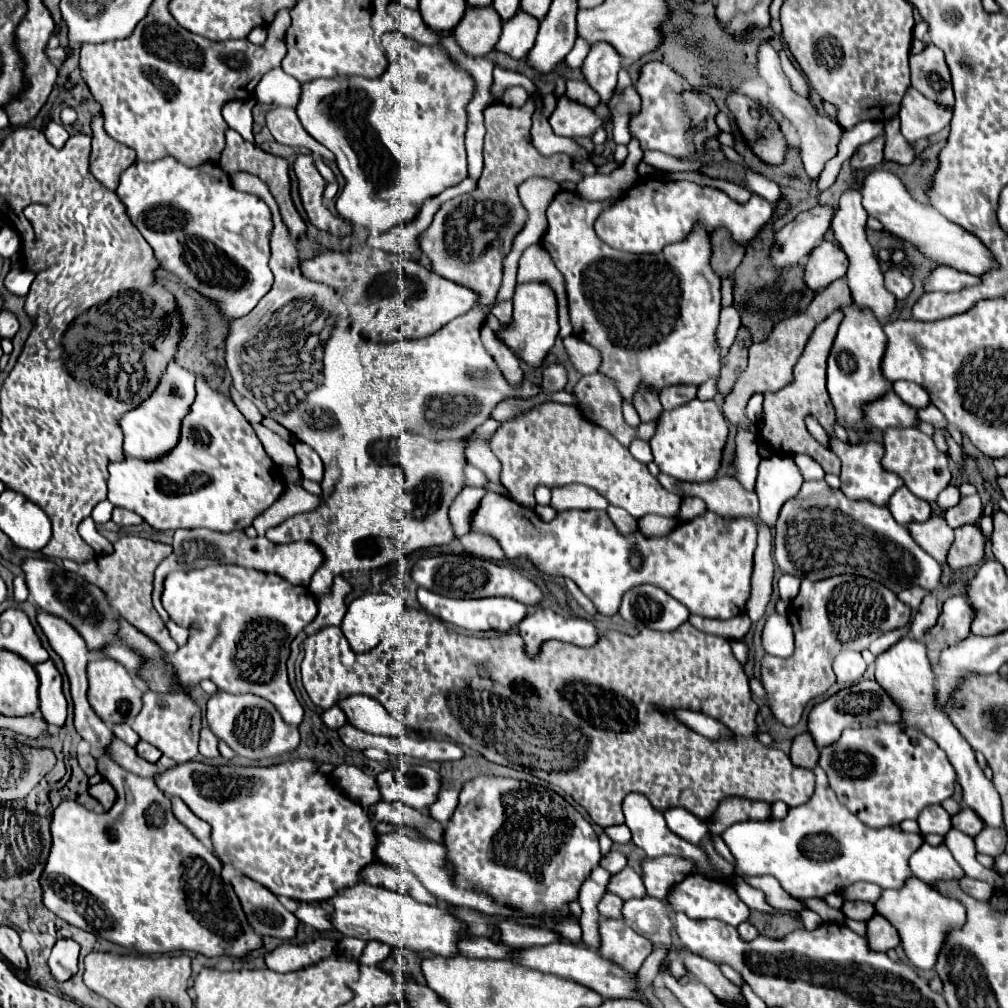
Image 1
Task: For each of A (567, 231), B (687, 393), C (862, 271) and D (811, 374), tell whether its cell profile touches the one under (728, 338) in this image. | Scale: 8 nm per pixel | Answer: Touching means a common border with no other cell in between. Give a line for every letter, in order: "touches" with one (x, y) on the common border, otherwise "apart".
A: touches (716, 332)
B: apart
C: apart
D: apart

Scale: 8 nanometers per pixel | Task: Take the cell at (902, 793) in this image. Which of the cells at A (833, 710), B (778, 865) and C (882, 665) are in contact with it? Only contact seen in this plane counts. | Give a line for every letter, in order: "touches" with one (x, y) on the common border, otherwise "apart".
A: touches (859, 727)
B: touches (847, 807)
C: touches (937, 744)

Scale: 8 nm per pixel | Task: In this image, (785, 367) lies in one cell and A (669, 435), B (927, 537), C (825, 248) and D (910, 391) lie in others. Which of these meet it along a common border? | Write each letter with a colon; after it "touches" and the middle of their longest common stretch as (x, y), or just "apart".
A: touches (725, 416)
B: apart
C: touches (831, 283)
D: apart

